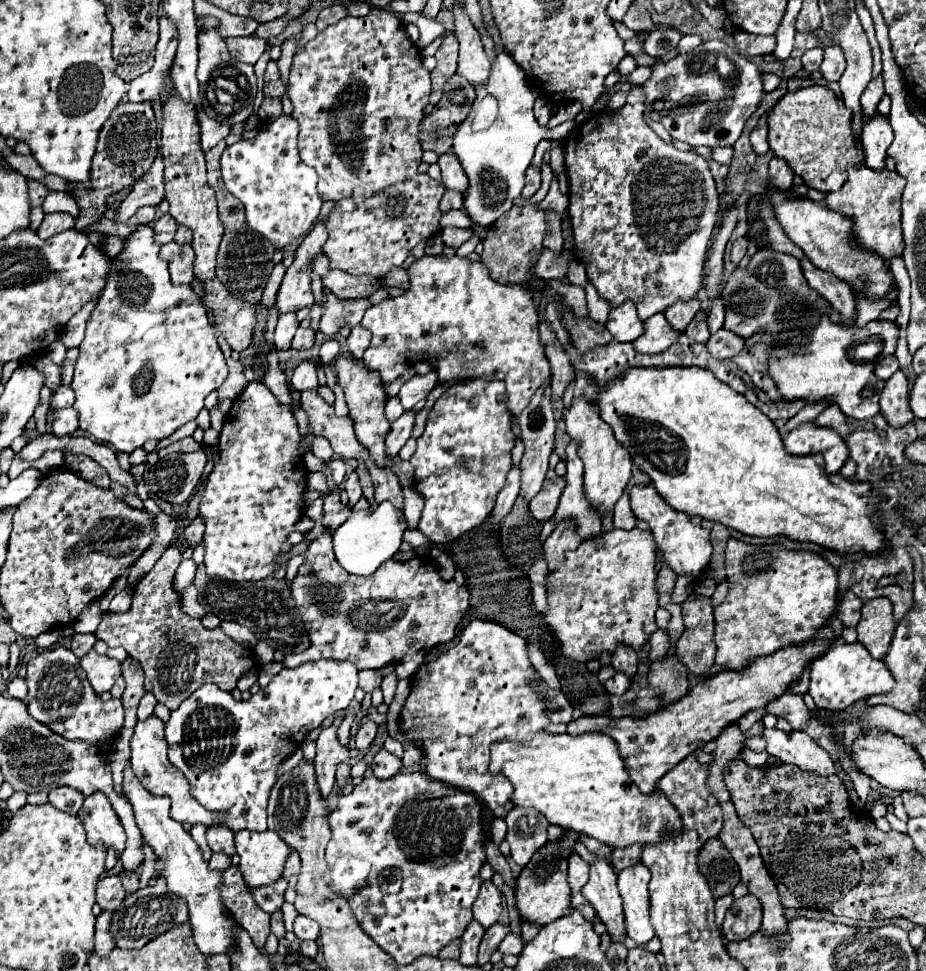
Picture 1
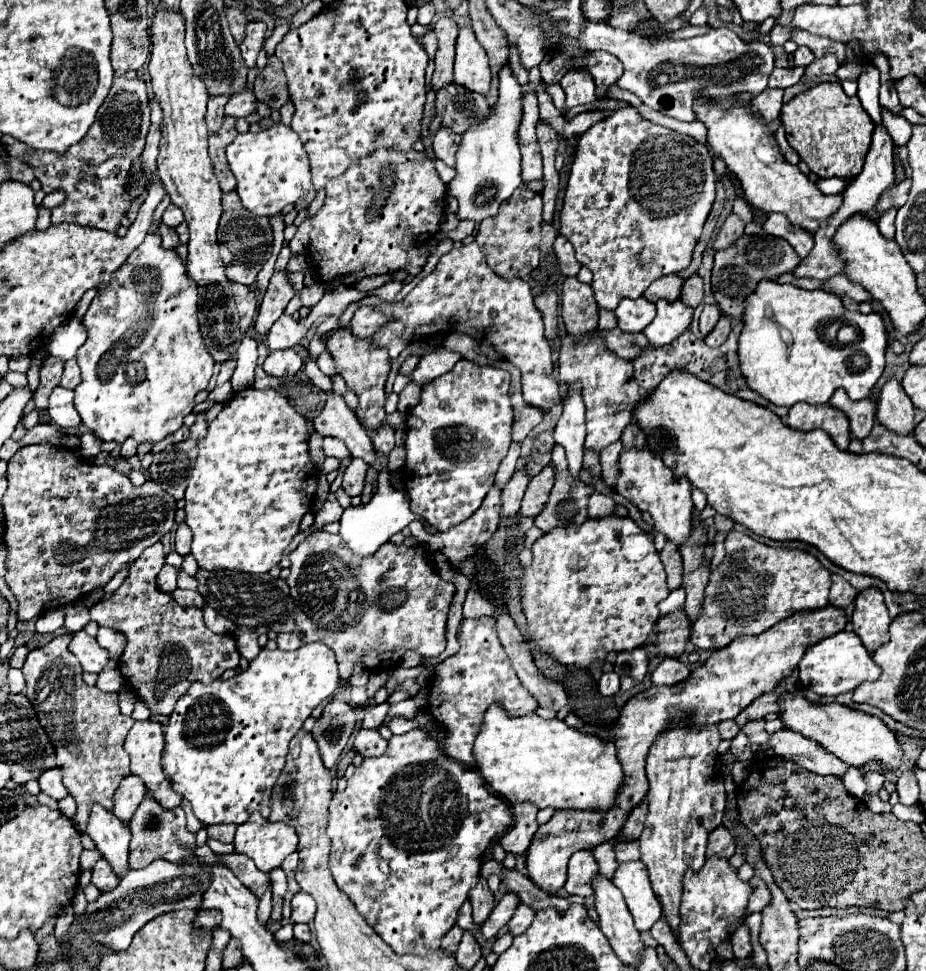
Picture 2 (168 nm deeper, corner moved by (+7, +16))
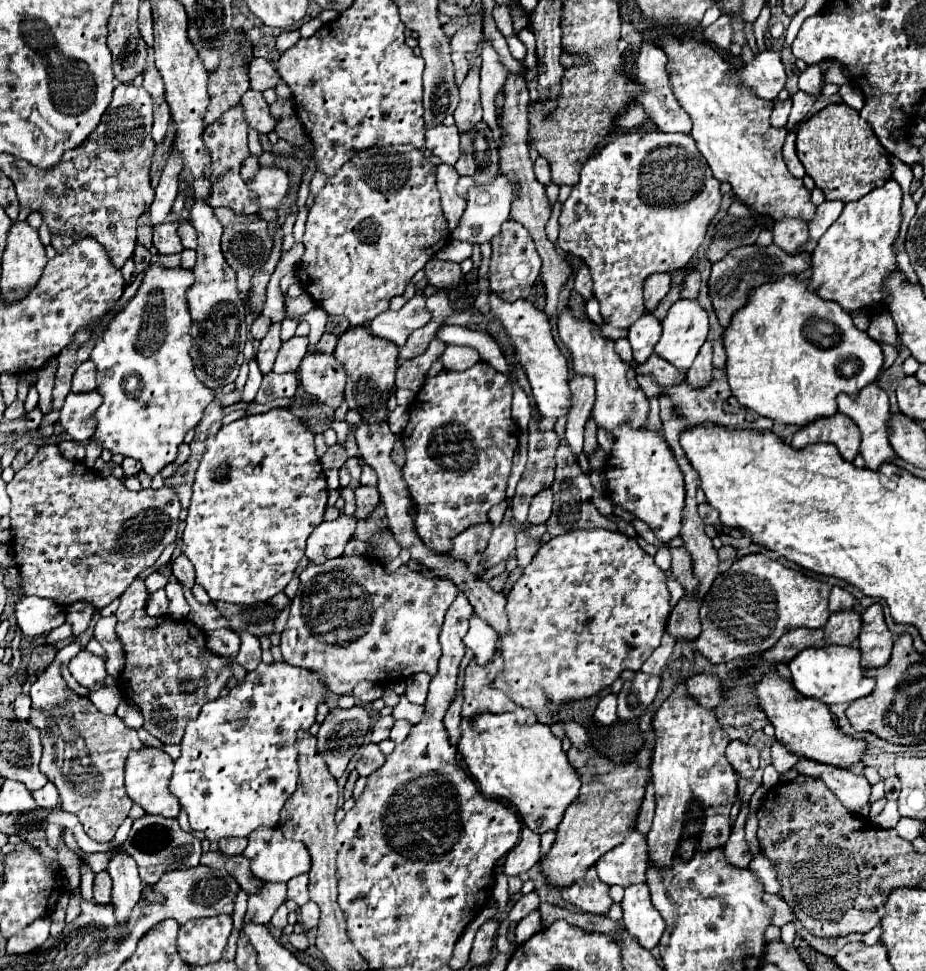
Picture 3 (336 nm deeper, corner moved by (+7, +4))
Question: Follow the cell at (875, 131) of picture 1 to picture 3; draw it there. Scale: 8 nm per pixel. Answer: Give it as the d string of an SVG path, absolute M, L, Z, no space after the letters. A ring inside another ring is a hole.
M887 180L883 188L875 188L867 196L863 196L857 202L847 202L841 216L835 220L835 224L821 236L817 248L813 250L813 276L811 276L811 288L817 290L817 294L823 300L833 300L841 304L845 312L861 310L867 316L877 314L885 306L885 294L883 284L891 272L897 272L897 260L895 260L895 242L899 238L901 230L901 204L903 204L903 192L901 186L895 180Z

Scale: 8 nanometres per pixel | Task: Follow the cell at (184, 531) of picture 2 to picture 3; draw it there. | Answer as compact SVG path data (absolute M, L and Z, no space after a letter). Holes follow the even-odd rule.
M181 554L173 564L171 564L171 572L173 576L185 586L185 588L193 588L195 584L195 572L193 572L193 564L189 564L189 560Z

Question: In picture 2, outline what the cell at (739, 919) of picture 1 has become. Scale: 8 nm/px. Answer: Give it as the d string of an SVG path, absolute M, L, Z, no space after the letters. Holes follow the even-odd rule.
M753 876L749 880L749 884L753 884L753 896L749 896L749 912L745 912L745 916L751 914L751 912L763 910L771 902L771 894L769 894L769 890L767 890L767 886L761 878Z

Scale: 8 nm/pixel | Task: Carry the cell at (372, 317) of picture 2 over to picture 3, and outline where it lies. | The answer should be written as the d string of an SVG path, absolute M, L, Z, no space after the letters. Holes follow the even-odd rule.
M413 296L401 310L387 310L379 314L371 324L371 334L395 342L399 348L405 346L413 330L423 328L429 322L429 310L425 308L425 296Z

